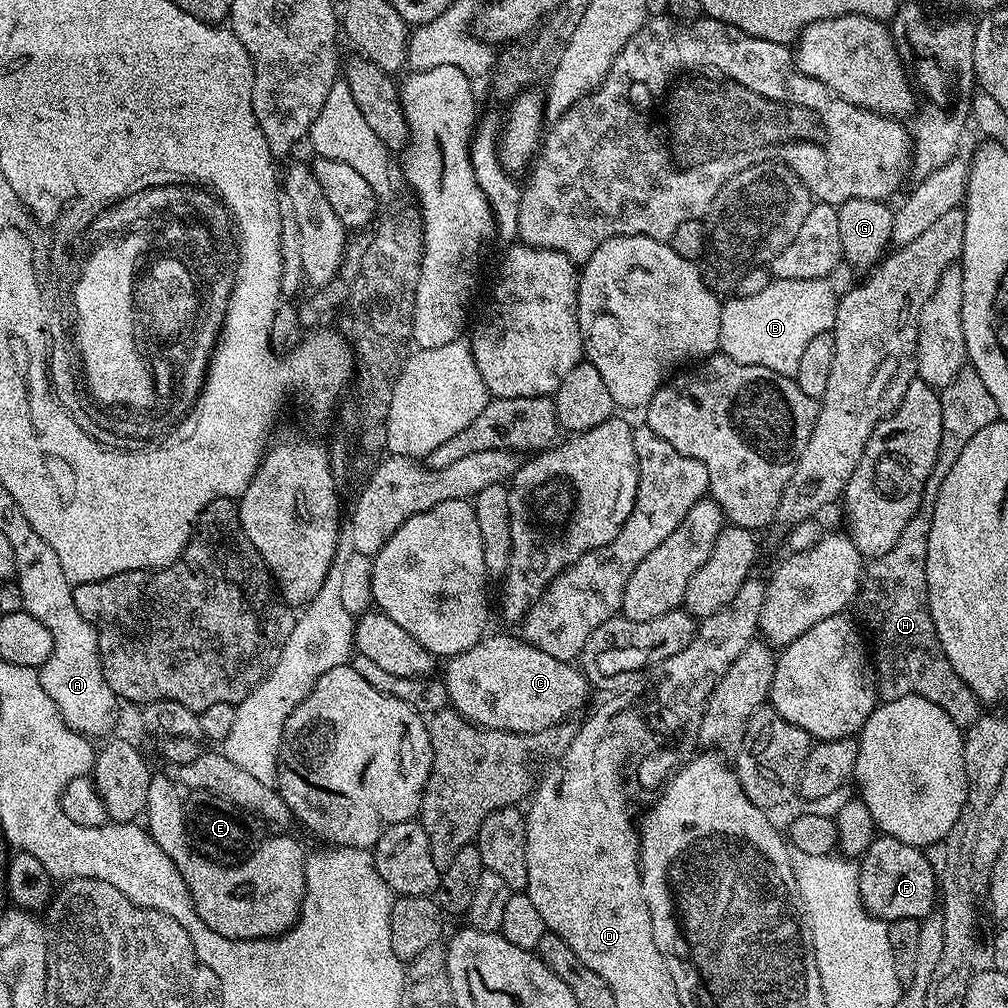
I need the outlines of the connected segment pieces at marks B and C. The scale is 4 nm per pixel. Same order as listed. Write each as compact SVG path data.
M773 278L758 294L749 296L733 295L732 300L725 299L720 309L722 326L720 327L719 351L725 356L734 358L734 362L742 362L746 366L766 366L766 370L774 370L783 376L796 377L798 362L806 346L818 334L831 332L836 321L836 302L838 292L832 289L833 281L828 278L802 278L801 280L777 280Z
M485 635L471 650L445 663L442 679L448 703L459 716L482 728L541 732L583 710L590 685L575 663L550 658L519 635L492 635Z

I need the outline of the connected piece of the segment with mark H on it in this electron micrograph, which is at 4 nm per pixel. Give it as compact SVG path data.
M971 366L964 367L956 375L956 380L942 389L940 405L944 427L942 442L938 446L934 470L930 470L930 478L926 478L920 509L910 522L906 522L906 530L902 530L898 542L865 567L860 578L858 605L864 615L866 632L868 627L877 697L881 701L906 695L929 699L940 706L961 730L966 730L982 715L982 705L970 686L954 674L954 666L950 666L950 658L946 658L938 642L926 590L926 550L930 542L930 522L934 522L934 502L938 498L938 490L942 490L942 481L946 479L946 474L950 474L950 466L958 462L958 454L962 454L966 442L970 442L982 426L994 423L1000 411L990 390L986 390L986 382L978 378L976 369Z

